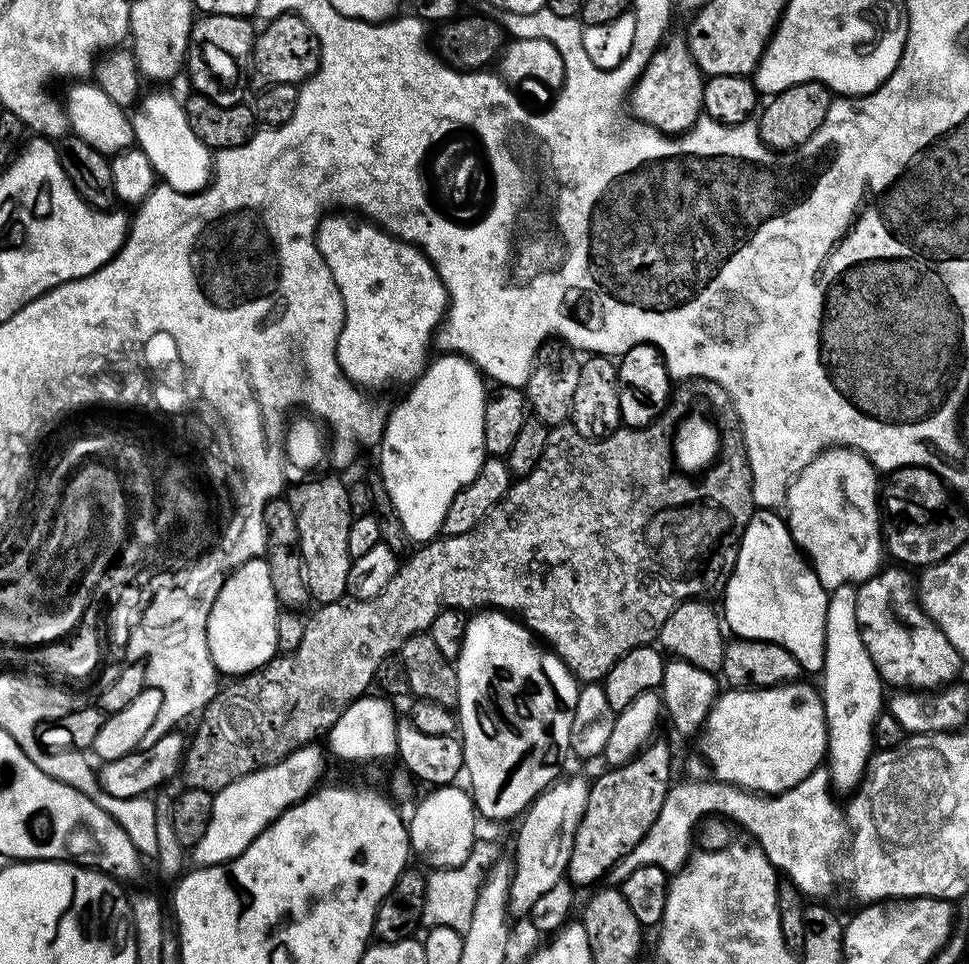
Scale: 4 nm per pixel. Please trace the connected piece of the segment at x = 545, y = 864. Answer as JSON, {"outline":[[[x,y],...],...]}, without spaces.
{"outline":[[[580,776],[564,779],[557,779],[551,788],[545,788],[528,805],[519,821],[521,824],[520,833],[516,836],[512,885],[508,891],[508,910],[513,917],[527,917],[540,895],[553,888],[554,882],[567,877],[570,850],[574,850],[574,834],[578,834],[578,822],[582,822],[582,814],[586,814],[590,784]]]}

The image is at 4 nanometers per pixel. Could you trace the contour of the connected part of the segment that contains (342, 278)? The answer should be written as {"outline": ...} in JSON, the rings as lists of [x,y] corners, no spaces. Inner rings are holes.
{"outline":[[[328,214],[316,225],[316,245],[326,266],[330,266],[330,274],[344,303],[344,329],[336,347],[340,369],[364,390],[384,388],[391,380],[403,386],[411,385],[430,363],[428,344],[430,348],[447,313],[448,292],[431,260],[415,244],[404,243],[375,223],[347,220],[344,216],[347,215]]]}

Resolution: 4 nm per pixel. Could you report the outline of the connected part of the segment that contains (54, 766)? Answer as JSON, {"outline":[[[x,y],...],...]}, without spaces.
{"outline":[[[43,747],[32,748],[34,754],[38,754],[38,763],[46,774],[50,774],[58,782],[66,782],[70,786],[74,786],[82,794],[86,794],[98,806],[102,806],[102,810],[106,810],[106,814],[110,814],[122,826],[122,830],[126,830],[126,834],[130,838],[133,849],[137,853],[145,852],[146,855],[155,857],[159,850],[158,840],[158,817],[156,818],[156,808],[151,804],[148,796],[135,796],[134,798],[114,798],[110,794],[106,794],[100,788],[100,781],[94,768],[88,765],[88,760],[83,751],[71,750],[72,752],[49,752]]]}

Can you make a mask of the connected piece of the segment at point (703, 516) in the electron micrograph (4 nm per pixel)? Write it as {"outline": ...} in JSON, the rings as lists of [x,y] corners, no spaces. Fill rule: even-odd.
{"outline":[[[571,422],[557,424],[548,433],[546,450],[542,450],[542,458],[534,470],[526,477],[517,479],[511,485],[508,492],[501,500],[489,509],[487,516],[480,520],[472,529],[466,530],[457,536],[441,535],[439,538],[430,540],[419,545],[416,553],[409,555],[408,560],[397,567],[394,578],[390,578],[387,586],[381,590],[374,598],[358,600],[355,598],[345,598],[335,600],[329,604],[321,604],[315,610],[316,613],[310,615],[304,621],[304,633],[302,642],[298,650],[287,654],[277,655],[270,663],[255,672],[248,673],[228,682],[228,685],[221,687],[217,691],[216,697],[206,705],[202,715],[199,717],[200,725],[196,728],[196,734],[191,736],[182,761],[182,777],[184,784],[189,788],[201,788],[210,793],[221,792],[230,782],[242,778],[251,772],[257,772],[260,768],[265,768],[267,764],[276,764],[282,758],[286,758],[294,750],[303,748],[305,744],[319,741],[325,734],[331,732],[334,722],[342,718],[342,714],[352,705],[354,700],[365,695],[368,688],[373,686],[374,681],[382,666],[382,660],[392,653],[399,653],[402,645],[411,636],[416,636],[420,632],[427,632],[428,627],[438,618],[438,614],[443,608],[459,608],[461,610],[503,610],[509,614],[515,614],[522,621],[524,627],[530,629],[545,645],[550,646],[558,659],[572,671],[572,675],[580,682],[600,682],[604,675],[630,650],[640,648],[644,644],[652,644],[657,639],[662,630],[662,625],[666,623],[666,618],[674,614],[674,610],[687,600],[697,598],[716,598],[723,593],[728,579],[732,576],[732,571],[738,558],[740,549],[740,539],[750,522],[754,505],[752,502],[752,476],[744,476],[744,469],[748,467],[748,458],[743,454],[737,456],[721,455],[718,460],[719,467],[727,468],[725,472],[715,470],[708,474],[708,480],[704,484],[696,484],[696,488],[687,488],[684,482],[672,479],[674,469],[674,458],[670,454],[665,456],[661,451],[656,454],[656,438],[652,438],[650,427],[645,429],[634,429],[621,426],[611,432],[603,440],[587,440]]]}

